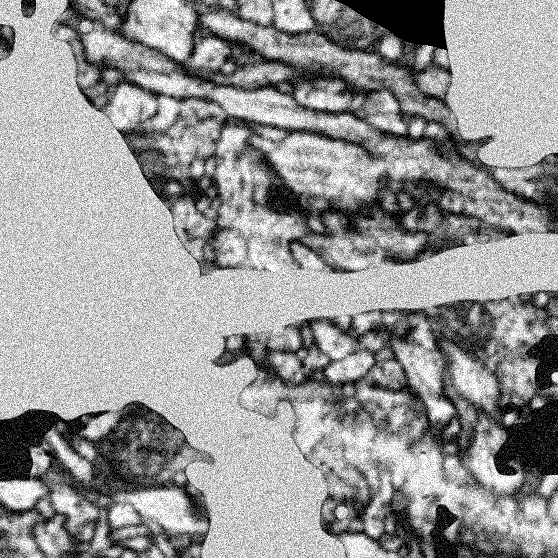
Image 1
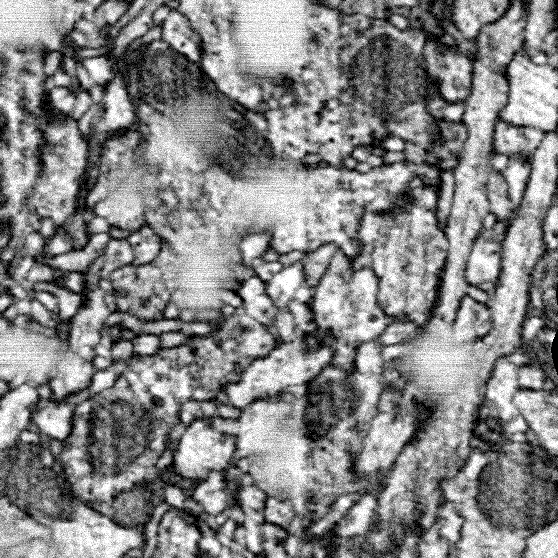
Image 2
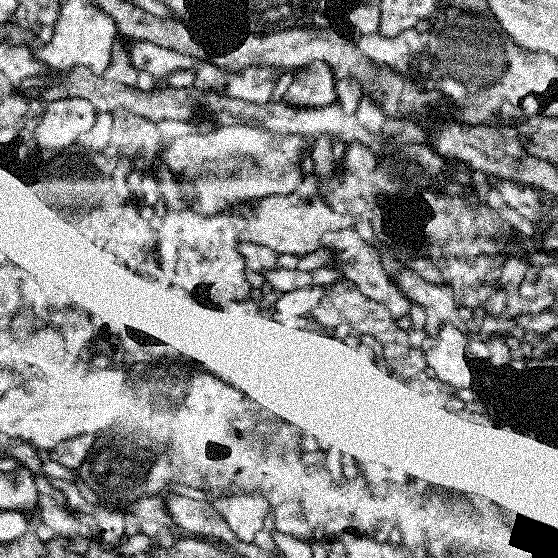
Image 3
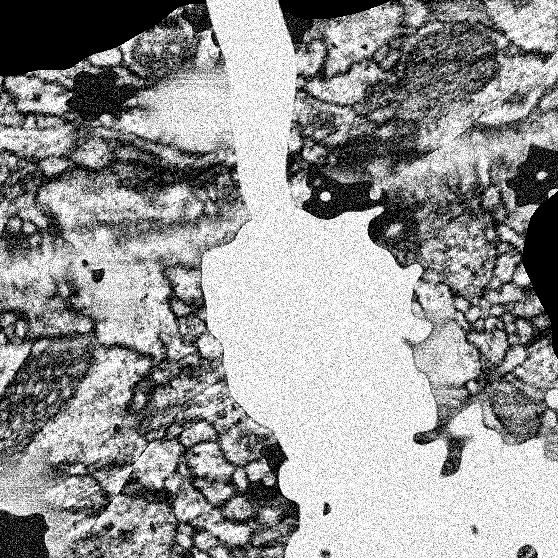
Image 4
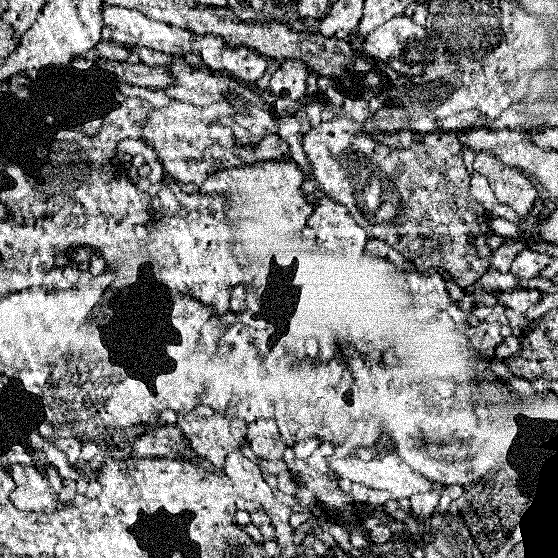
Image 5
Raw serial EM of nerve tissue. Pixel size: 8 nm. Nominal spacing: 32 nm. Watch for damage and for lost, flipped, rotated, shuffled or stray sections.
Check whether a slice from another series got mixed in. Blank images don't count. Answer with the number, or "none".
none

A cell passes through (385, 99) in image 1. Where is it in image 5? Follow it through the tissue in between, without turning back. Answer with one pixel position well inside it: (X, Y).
(290, 81)

